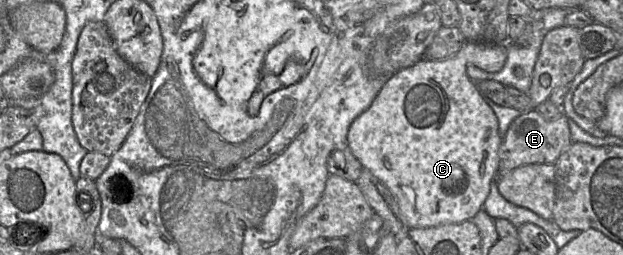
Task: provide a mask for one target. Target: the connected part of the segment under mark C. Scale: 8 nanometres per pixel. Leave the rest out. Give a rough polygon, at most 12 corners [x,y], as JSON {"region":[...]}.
{"region":[[466,42],[393,74],[347,146],[410,229],[472,220],[498,119]]}

